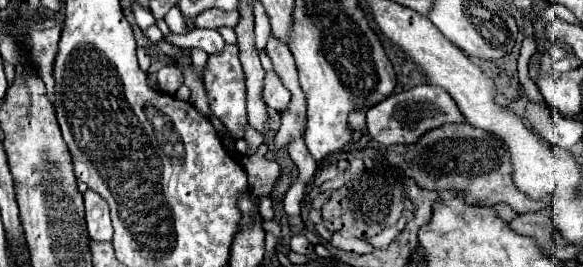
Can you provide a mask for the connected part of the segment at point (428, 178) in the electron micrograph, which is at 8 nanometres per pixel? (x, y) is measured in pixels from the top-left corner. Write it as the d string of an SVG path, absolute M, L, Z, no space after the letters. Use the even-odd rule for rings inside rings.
M467 122L445 124L421 136L415 144L389 146L385 152L389 164L401 168L421 188L427 190L459 190L467 194L469 204L499 204L505 202L519 214L535 212L543 208L543 202L527 198L513 184L511 176L511 154L497 134L485 134Z

